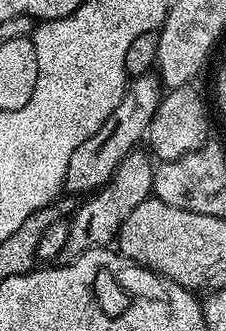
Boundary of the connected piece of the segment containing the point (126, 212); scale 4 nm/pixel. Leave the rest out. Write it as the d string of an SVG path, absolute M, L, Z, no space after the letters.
M137 150L122 158L116 171L112 173L112 179L103 188L91 193L81 208L79 205L73 211L70 217L70 238L66 238L66 246L60 255L61 261L74 261L92 248L109 247L119 237L122 222L126 222L134 206L153 195L154 160L147 151L143 151Z

